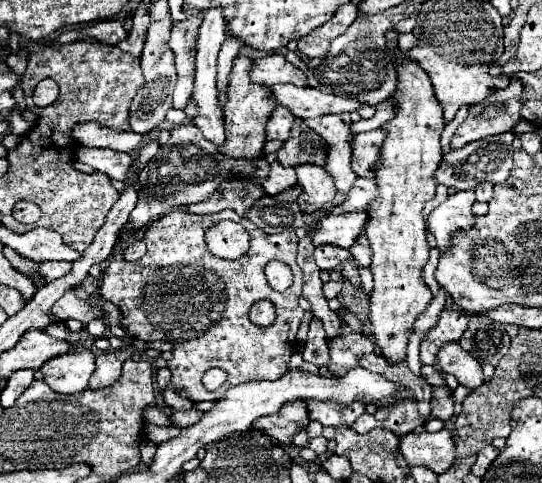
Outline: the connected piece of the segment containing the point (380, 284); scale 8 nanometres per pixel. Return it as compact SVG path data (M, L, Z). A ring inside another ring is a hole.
M405 60L397 66L397 80L397 114L383 124L389 136L383 144L381 160L375 166L379 194L377 200L369 204L369 224L365 228L373 250L369 270L375 282L369 304L369 326L375 346L391 366L405 362L413 324L433 298L421 278L423 264L429 258L423 206L435 196L437 180L433 180L433 176L443 158L439 136L445 128L441 104L437 104L431 80L421 72L419 64Z

